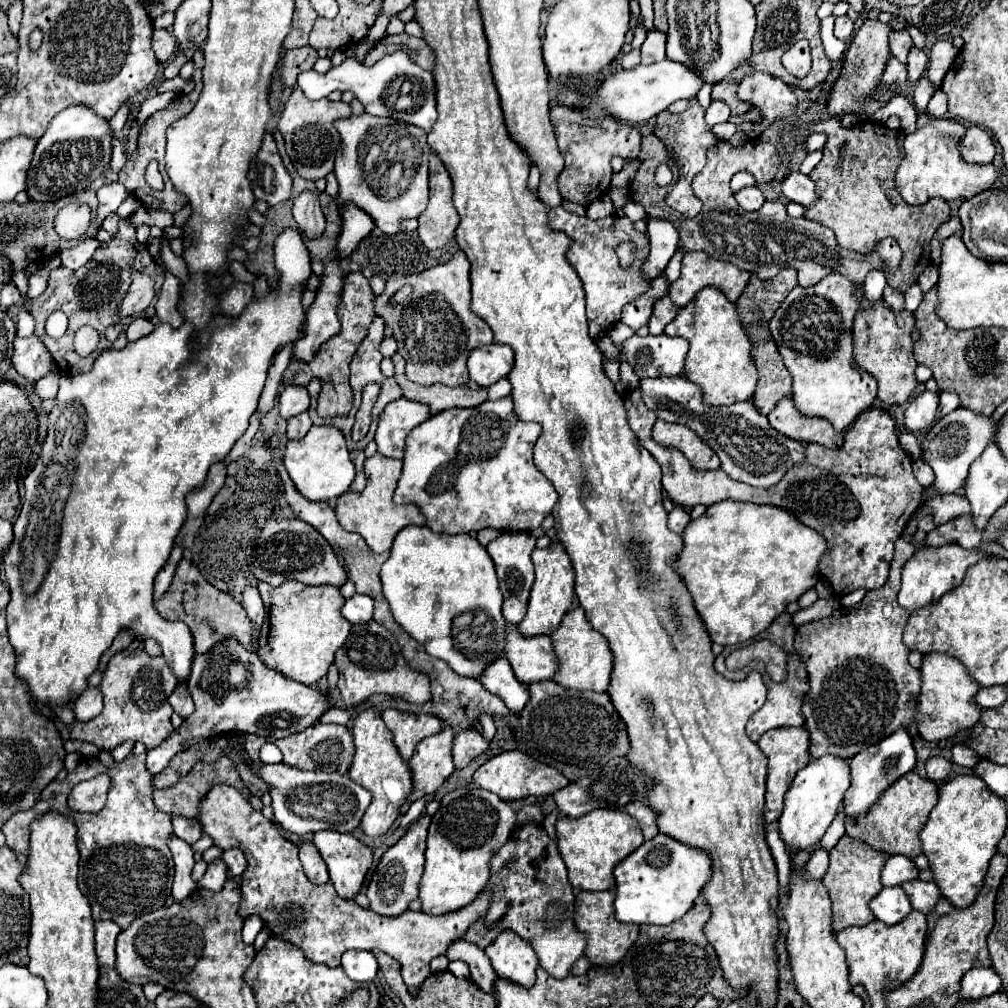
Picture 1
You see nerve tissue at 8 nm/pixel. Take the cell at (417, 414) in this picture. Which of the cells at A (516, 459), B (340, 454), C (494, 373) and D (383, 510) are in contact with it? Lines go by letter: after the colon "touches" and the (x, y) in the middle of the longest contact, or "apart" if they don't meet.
A: touches (410, 432)
B: apart
C: apart
D: touches (388, 457)

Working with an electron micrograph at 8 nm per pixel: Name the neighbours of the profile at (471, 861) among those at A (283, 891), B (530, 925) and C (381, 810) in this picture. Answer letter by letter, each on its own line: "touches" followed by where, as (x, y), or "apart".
A: touches (454, 910)
B: touches (496, 854)
C: apart

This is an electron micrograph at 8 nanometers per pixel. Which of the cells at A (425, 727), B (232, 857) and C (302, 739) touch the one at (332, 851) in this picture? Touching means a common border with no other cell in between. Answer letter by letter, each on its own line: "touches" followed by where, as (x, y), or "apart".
A: apart
B: apart
C: apart

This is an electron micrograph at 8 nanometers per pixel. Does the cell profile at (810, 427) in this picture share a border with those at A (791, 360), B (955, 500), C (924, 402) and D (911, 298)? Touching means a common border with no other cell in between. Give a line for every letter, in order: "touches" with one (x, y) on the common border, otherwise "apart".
A: touches (814, 416)
B: apart
C: apart
D: apart

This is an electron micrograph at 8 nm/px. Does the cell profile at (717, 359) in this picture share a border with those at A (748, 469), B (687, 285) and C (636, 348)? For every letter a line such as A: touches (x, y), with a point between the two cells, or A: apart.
A: touches (708, 403)
B: touches (712, 287)
C: touches (687, 349)

